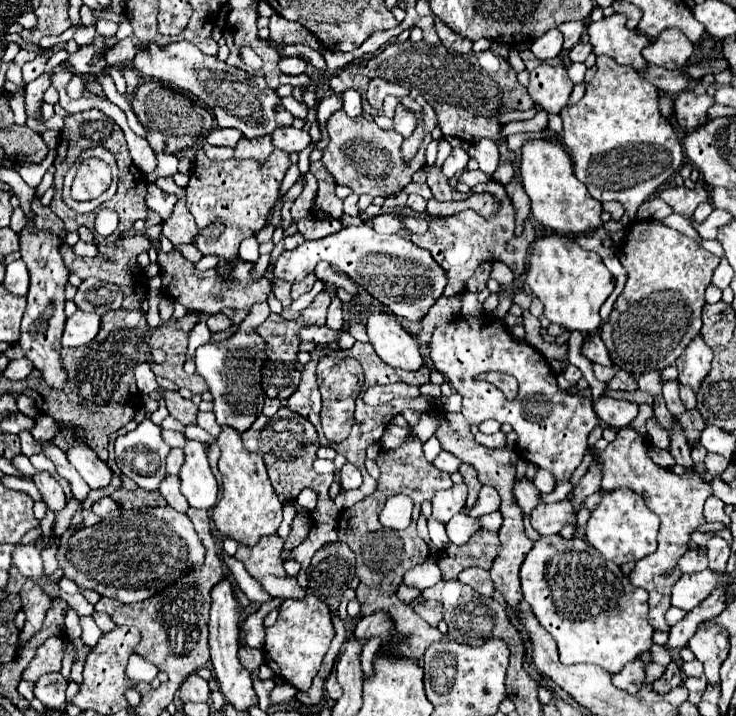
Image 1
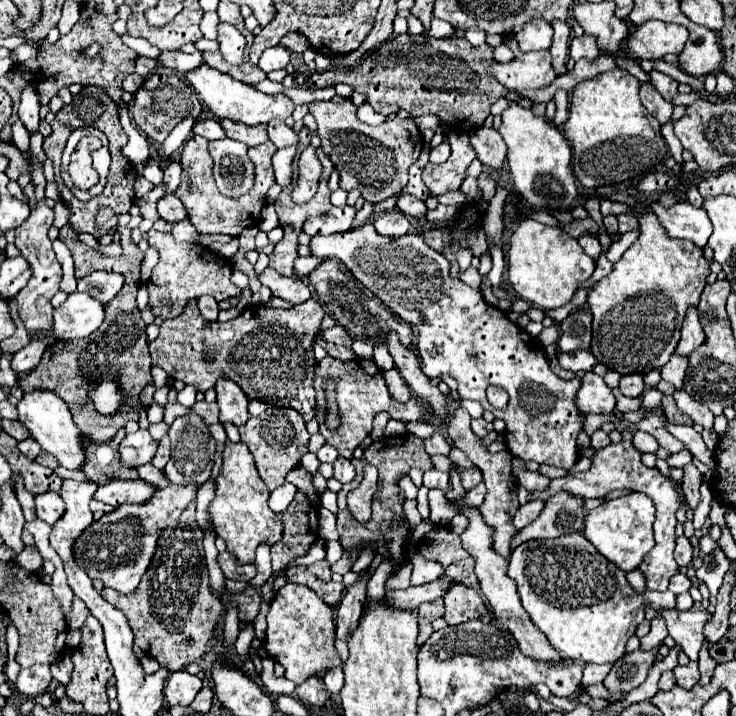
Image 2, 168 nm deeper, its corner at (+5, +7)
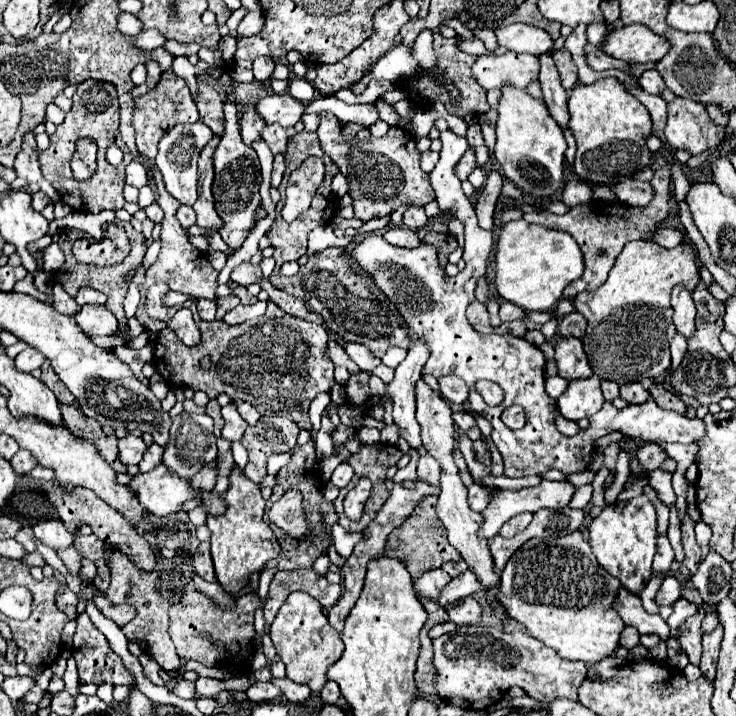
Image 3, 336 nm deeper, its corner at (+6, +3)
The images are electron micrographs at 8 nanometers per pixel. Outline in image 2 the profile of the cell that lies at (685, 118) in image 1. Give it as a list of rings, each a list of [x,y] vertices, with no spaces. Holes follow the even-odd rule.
[[[651,70],[649,76],[651,76],[651,84],[659,90],[659,94],[661,94],[665,100],[673,102],[673,98],[679,94],[679,92],[677,92],[679,82],[673,80],[673,78],[669,78],[669,76],[663,74],[663,72],[657,72],[657,70]]]

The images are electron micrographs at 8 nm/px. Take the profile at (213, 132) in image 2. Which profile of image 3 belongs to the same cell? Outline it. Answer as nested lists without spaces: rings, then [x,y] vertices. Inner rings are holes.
[[[194,122],[194,124],[176,124],[174,128],[168,130],[168,134],[160,140],[158,146],[158,156],[156,156],[156,166],[162,172],[164,178],[164,186],[168,190],[170,196],[174,196],[180,204],[192,206],[198,198],[196,194],[196,182],[198,182],[198,170],[190,170],[190,164],[198,160],[200,150],[208,144],[208,140],[212,138],[212,130],[204,124],[204,122]]]

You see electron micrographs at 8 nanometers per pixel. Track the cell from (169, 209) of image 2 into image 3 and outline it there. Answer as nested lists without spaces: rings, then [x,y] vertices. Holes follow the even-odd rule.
[[[180,206],[176,218],[178,218],[178,222],[182,224],[182,228],[190,228],[190,226],[196,222],[196,214],[194,214],[192,206]]]

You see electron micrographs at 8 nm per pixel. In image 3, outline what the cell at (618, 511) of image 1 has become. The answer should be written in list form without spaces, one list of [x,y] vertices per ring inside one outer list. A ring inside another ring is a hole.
[[[638,496],[628,502],[614,502],[608,504],[602,514],[592,522],[590,526],[590,546],[598,560],[598,564],[620,580],[620,584],[632,592],[638,594],[644,590],[652,576],[652,558],[656,554],[656,510],[648,496]]]

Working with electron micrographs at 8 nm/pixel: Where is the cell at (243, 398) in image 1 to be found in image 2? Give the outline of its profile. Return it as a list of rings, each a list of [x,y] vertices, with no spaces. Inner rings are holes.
[[[229,378],[217,380],[217,404],[219,404],[219,420],[241,426],[247,422],[247,394]]]

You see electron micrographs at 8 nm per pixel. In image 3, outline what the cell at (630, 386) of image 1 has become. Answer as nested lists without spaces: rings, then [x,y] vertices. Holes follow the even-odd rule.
[[[632,382],[620,386],[620,398],[624,398],[628,404],[642,404],[650,398],[650,392],[640,382]]]

